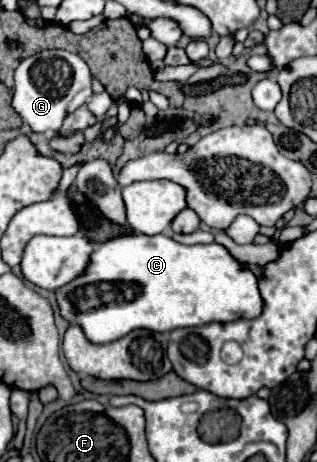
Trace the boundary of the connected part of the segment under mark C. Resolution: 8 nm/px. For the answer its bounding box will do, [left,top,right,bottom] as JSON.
[55,233,263,345]

